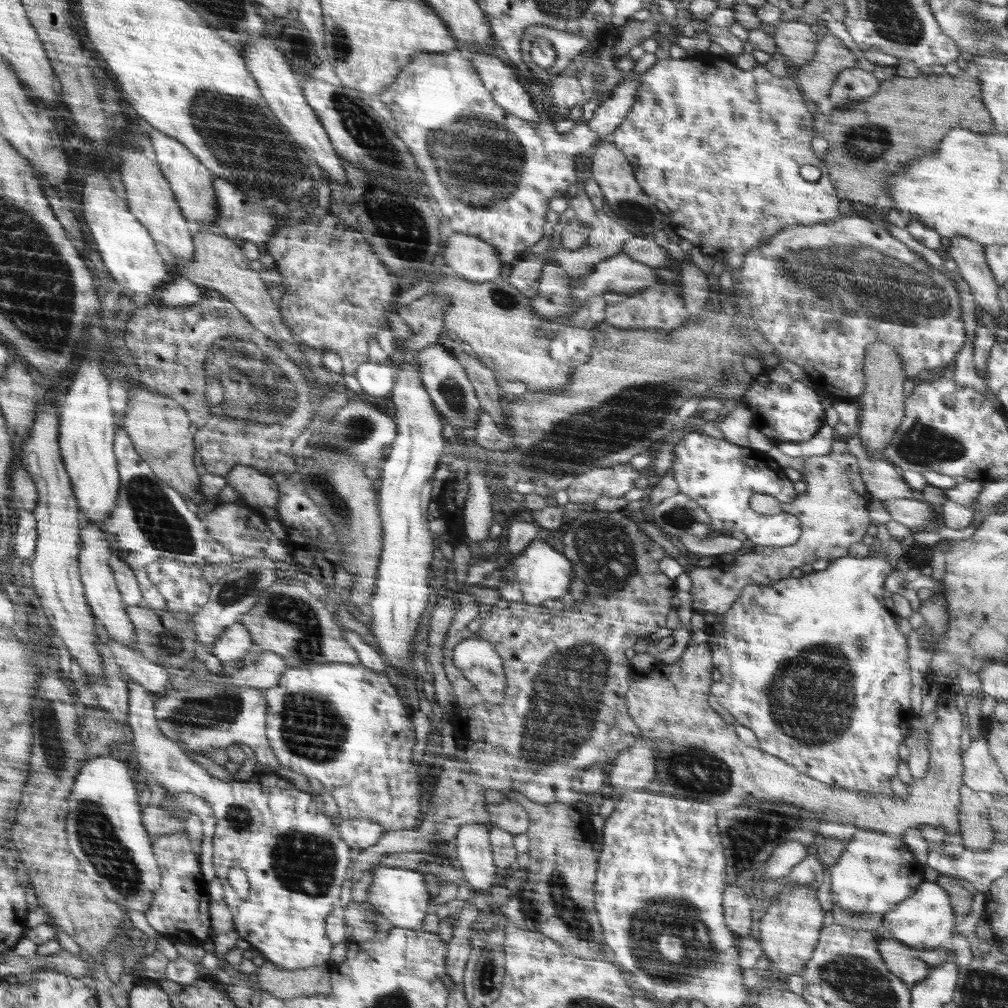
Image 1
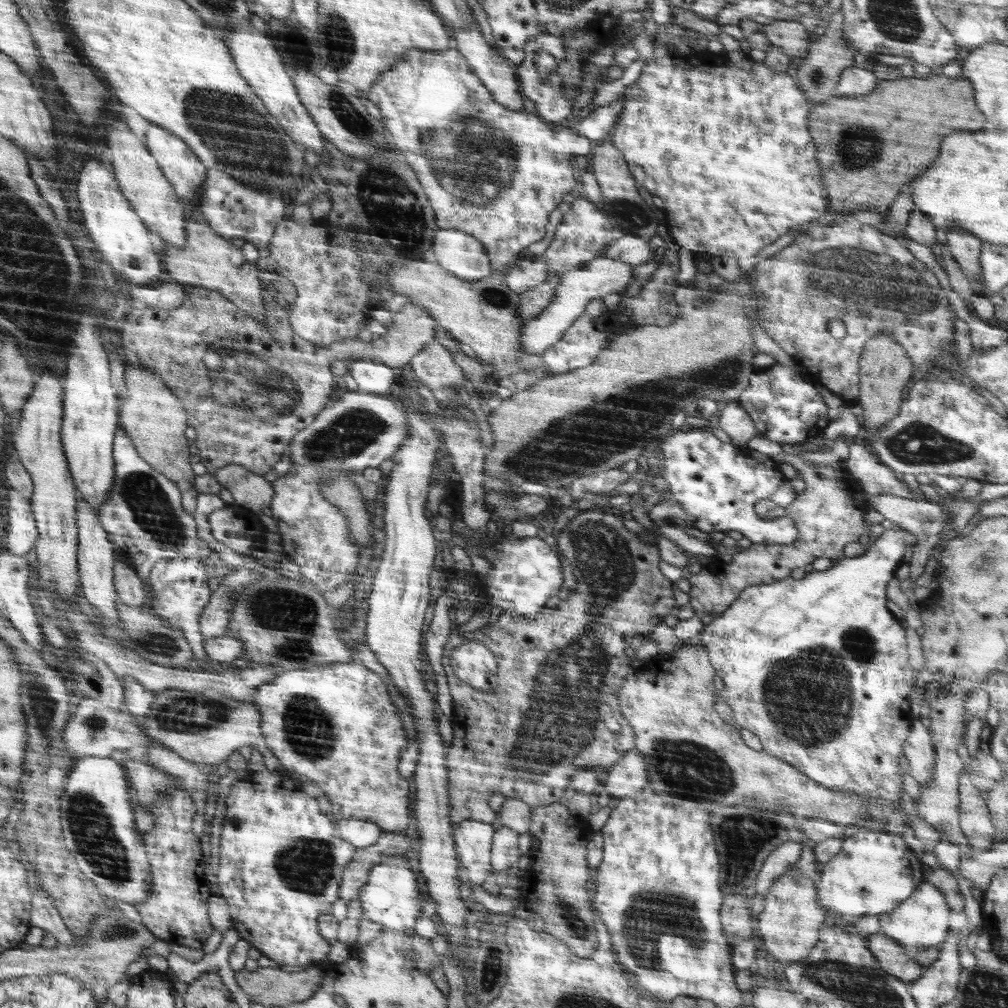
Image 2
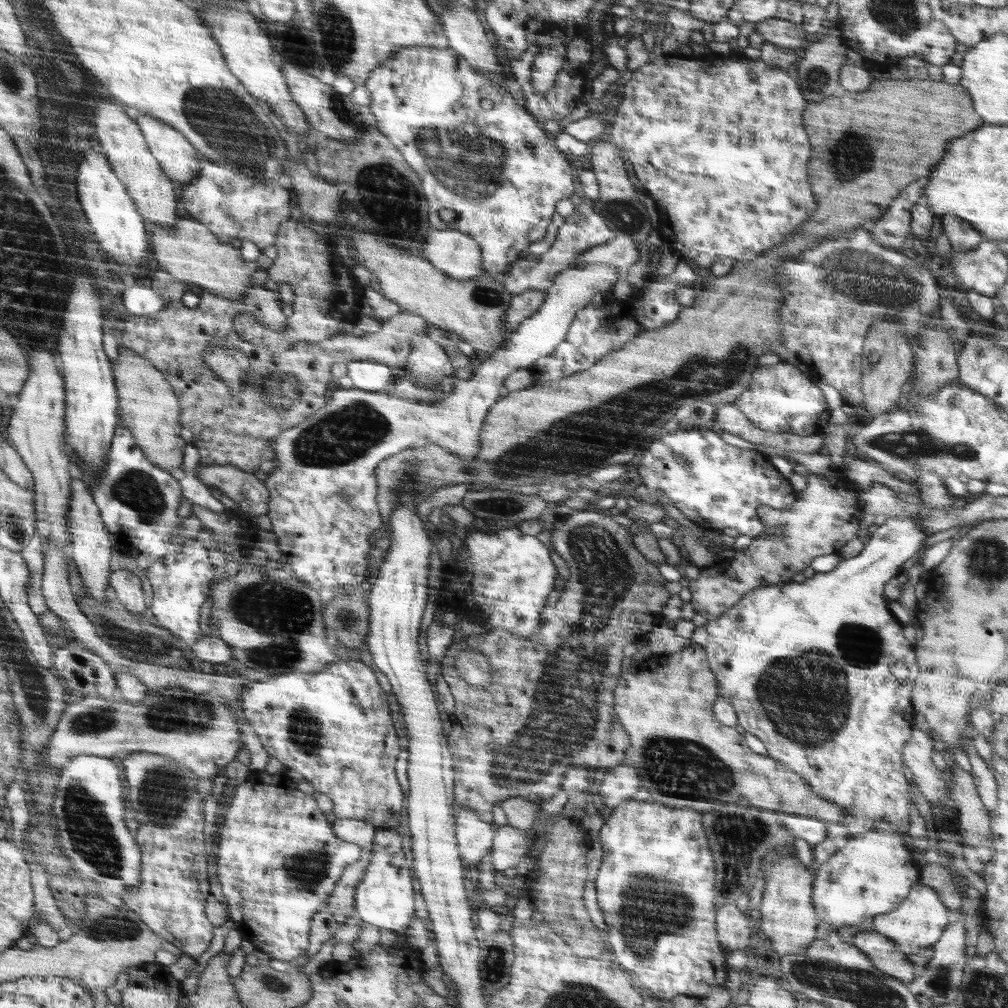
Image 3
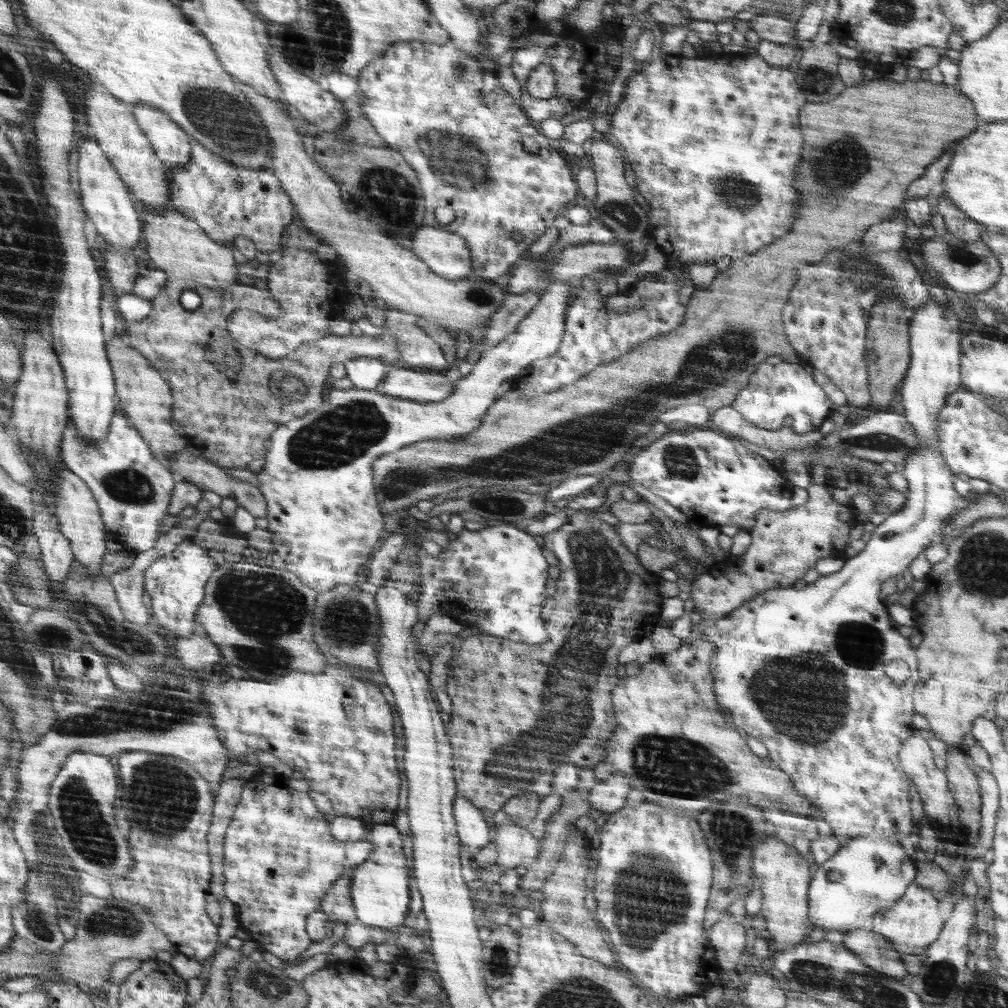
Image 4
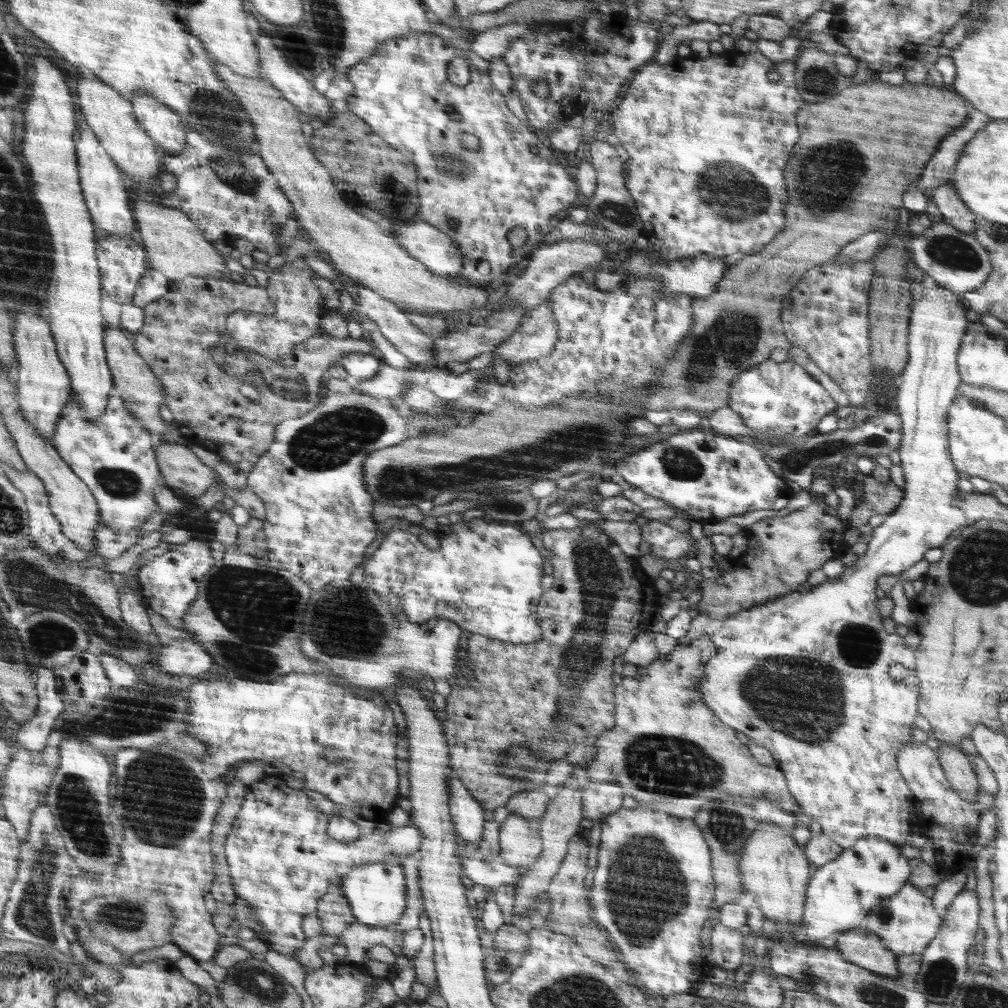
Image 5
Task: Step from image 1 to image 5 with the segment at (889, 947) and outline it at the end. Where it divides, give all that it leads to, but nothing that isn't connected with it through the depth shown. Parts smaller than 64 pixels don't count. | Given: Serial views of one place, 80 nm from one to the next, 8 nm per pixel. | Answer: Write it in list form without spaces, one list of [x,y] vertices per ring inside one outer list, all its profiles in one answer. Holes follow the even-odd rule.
[[[862,926],[848,932],[841,931],[834,947],[844,960],[872,973],[895,979],[901,976],[898,956],[884,946],[879,936]]]

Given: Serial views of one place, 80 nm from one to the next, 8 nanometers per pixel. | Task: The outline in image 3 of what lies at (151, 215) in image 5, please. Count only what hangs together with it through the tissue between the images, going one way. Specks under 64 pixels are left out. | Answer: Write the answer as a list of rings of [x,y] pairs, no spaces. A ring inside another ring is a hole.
[[[185,214],[177,218],[171,229],[156,225],[151,231],[151,245],[155,262],[176,280],[193,282],[211,293],[235,301],[245,297],[245,290],[252,286],[250,276],[258,270],[259,264],[256,261],[244,262],[236,248],[232,248],[231,244],[224,244],[205,223]]]

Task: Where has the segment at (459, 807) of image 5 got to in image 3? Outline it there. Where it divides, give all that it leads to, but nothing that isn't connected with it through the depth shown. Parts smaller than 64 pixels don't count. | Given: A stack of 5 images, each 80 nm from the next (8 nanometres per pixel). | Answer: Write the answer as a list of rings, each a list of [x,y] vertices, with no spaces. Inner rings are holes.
[[[462,807],[456,815],[462,860],[477,874],[482,858],[492,850],[496,827],[493,823],[484,822],[476,811],[468,807]]]

